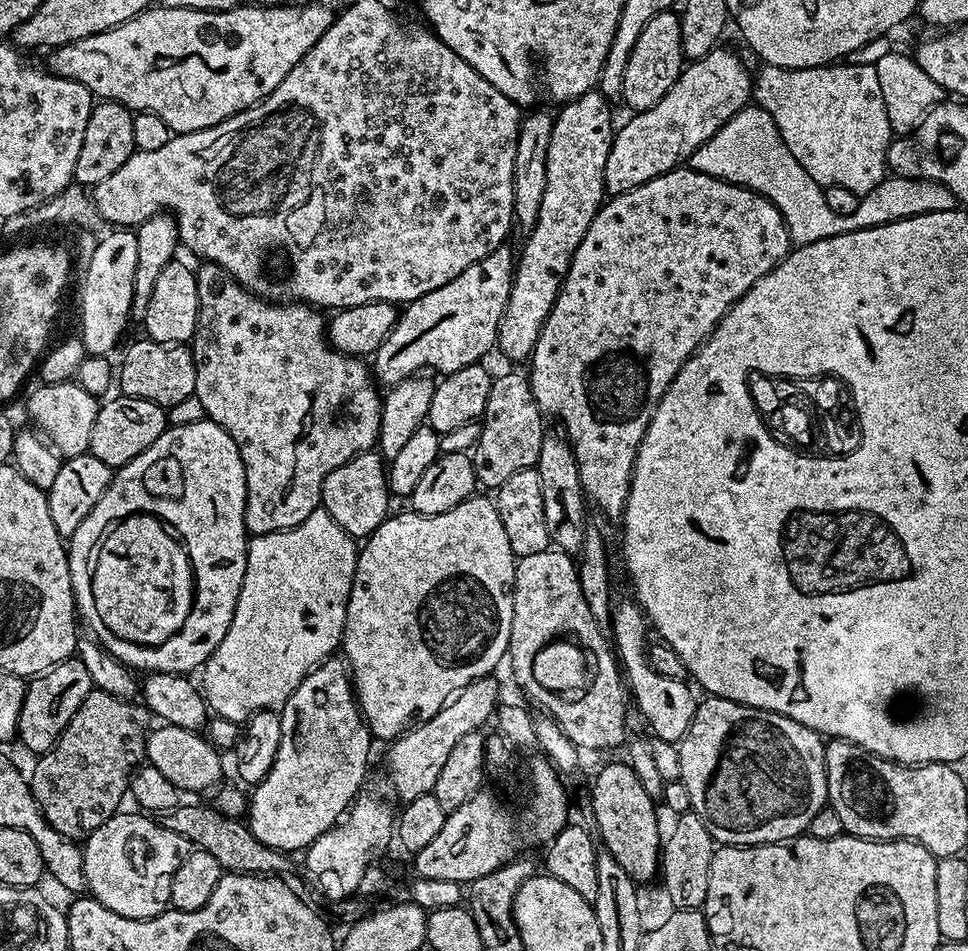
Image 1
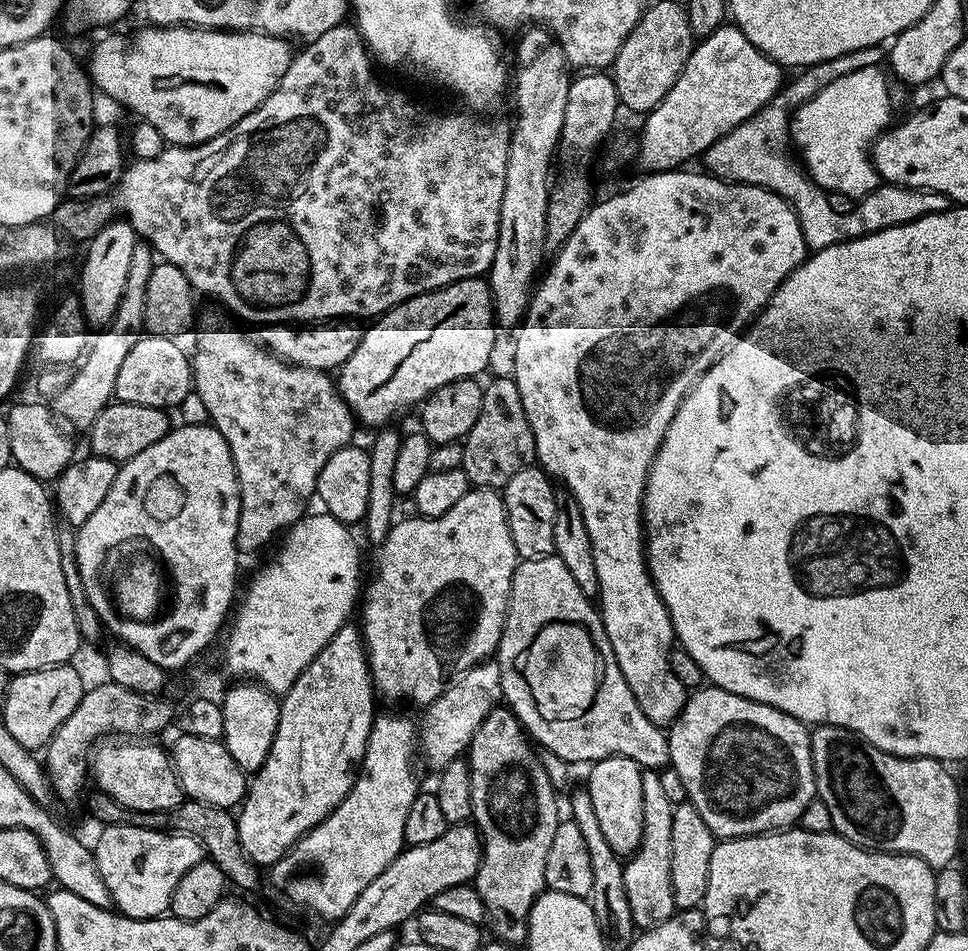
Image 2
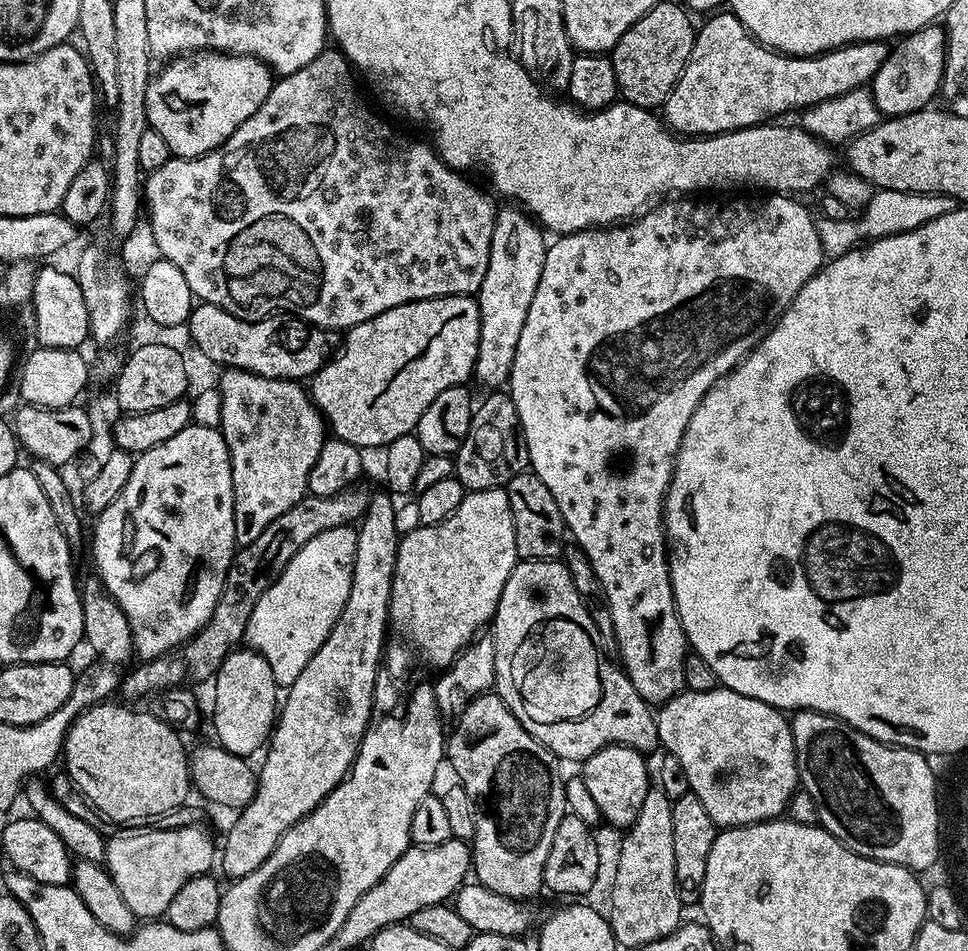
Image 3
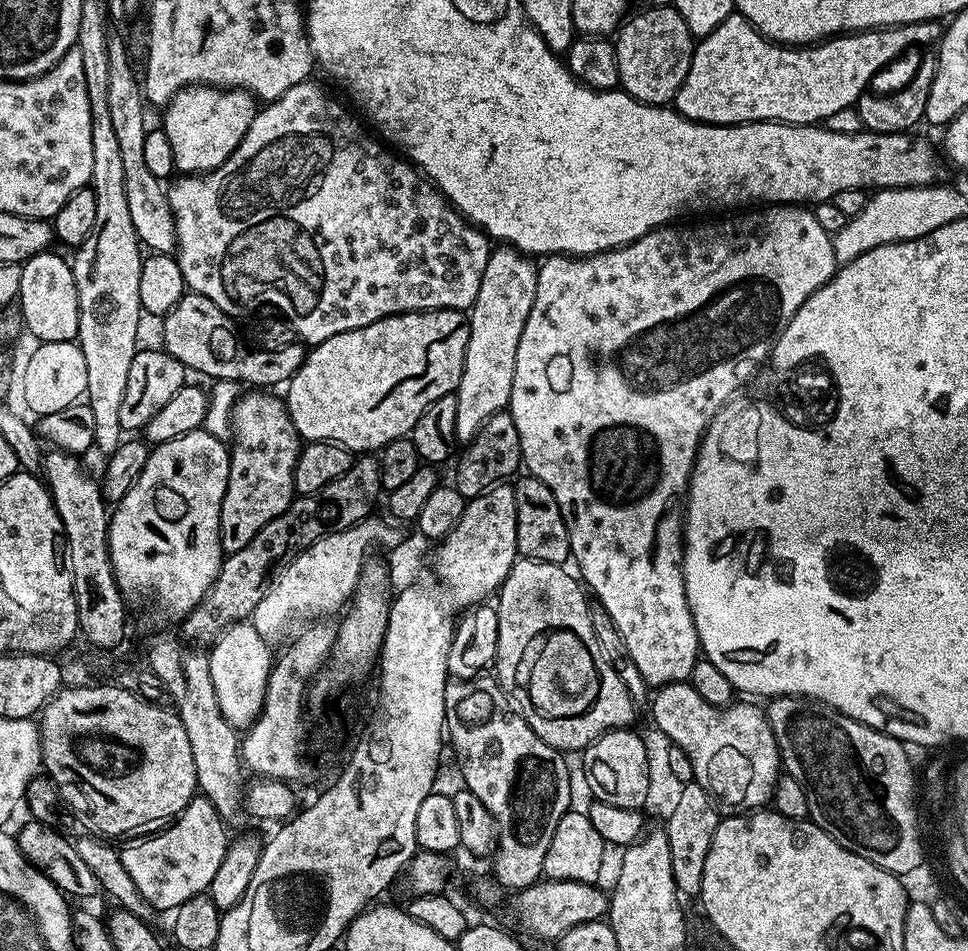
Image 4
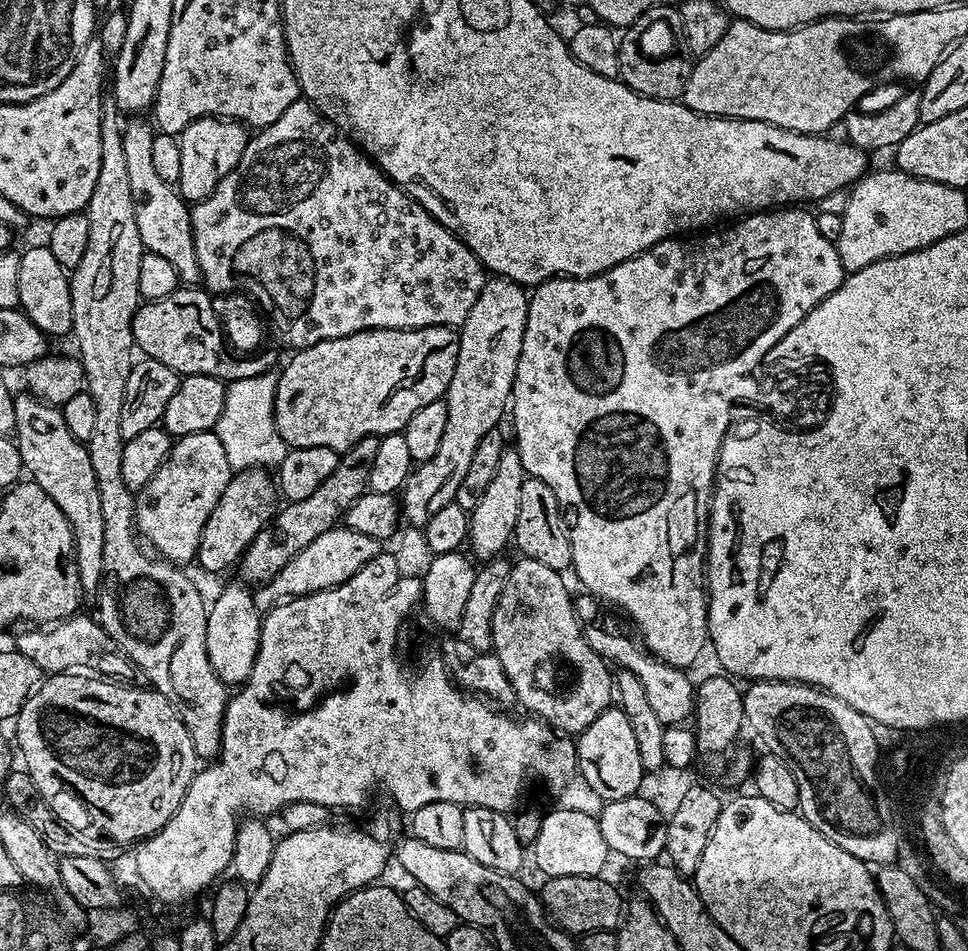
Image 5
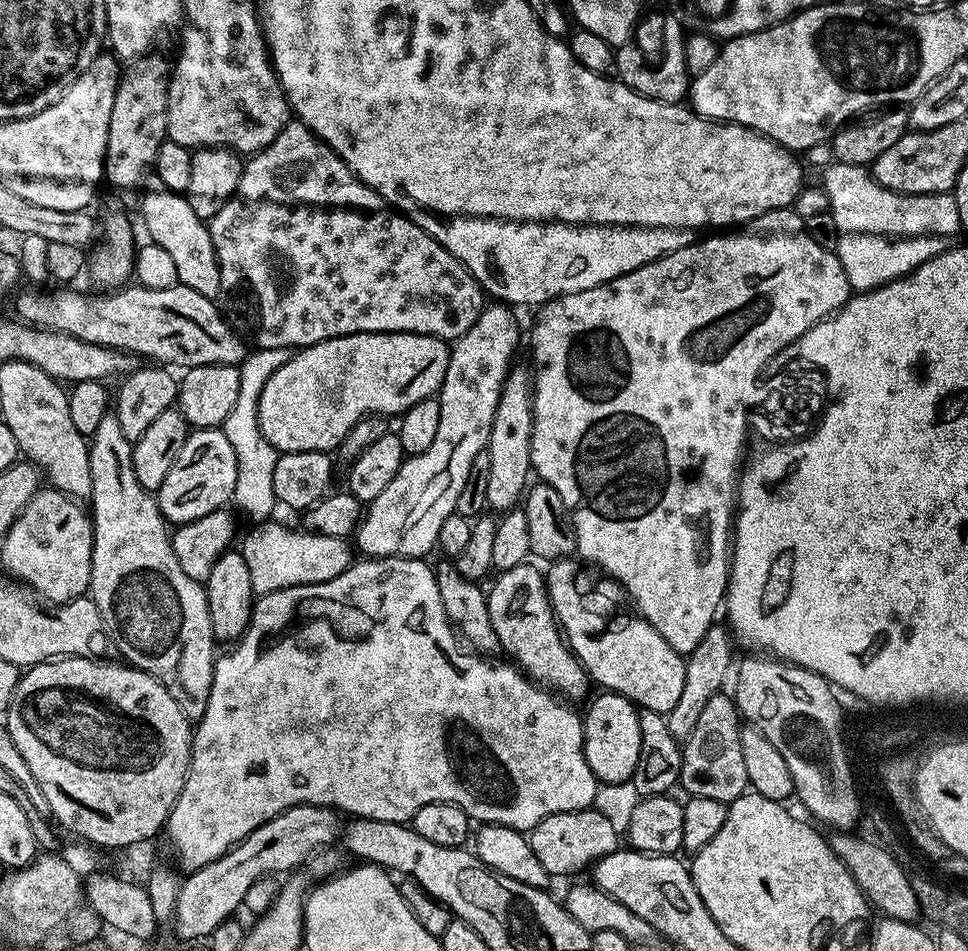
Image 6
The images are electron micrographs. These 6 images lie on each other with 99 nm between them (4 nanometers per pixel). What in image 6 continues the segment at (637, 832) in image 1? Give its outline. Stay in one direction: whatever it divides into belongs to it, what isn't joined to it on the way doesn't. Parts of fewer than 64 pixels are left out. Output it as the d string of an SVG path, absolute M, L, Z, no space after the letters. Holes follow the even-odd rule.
M604 690L601 696L583 713L584 753L590 770L601 785L631 781L638 766L638 750L642 750L642 730L638 730L640 717L637 705L619 692Z

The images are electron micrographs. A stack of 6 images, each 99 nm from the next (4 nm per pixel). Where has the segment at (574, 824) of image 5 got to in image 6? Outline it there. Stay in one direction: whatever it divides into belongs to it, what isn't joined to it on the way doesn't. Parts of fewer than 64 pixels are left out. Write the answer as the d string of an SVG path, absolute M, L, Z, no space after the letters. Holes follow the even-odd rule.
M594 807L550 814L530 829L526 837L534 856L552 878L568 876L571 872L580 872L584 867L595 865L606 854L617 851L619 844L616 843L622 840L621 833L614 830L610 819L604 818Z

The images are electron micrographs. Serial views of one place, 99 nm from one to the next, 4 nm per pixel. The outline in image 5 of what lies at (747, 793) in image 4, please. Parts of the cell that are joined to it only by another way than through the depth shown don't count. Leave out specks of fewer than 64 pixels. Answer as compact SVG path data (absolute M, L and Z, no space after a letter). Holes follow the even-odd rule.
M589 627L586 635L590 646L598 655L603 656L605 661L628 668L639 678L646 690L646 698L650 698L650 706L654 706L654 714L658 714L664 725L685 723L693 715L694 684L693 681L688 681L689 673L685 669L662 663L655 656L646 654L643 647L635 648L631 638L623 636L620 632L611 632L608 628Z

